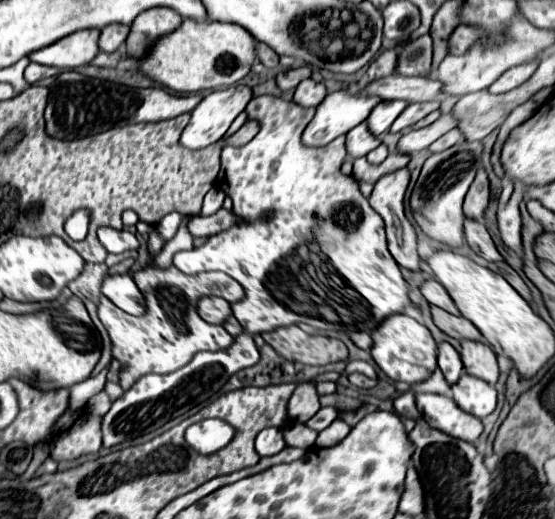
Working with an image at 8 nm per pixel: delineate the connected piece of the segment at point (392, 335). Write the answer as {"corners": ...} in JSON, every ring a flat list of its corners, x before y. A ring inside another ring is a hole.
{"corners":[[396,313,396,315,390,315,388,319,384,319,380,323,380,327,372,331,372,337,374,337,372,357,378,363,378,367,392,381,404,381,408,385,422,383,432,375,434,369,438,369,438,365,436,365,438,345,430,333,430,329,406,313]]}

